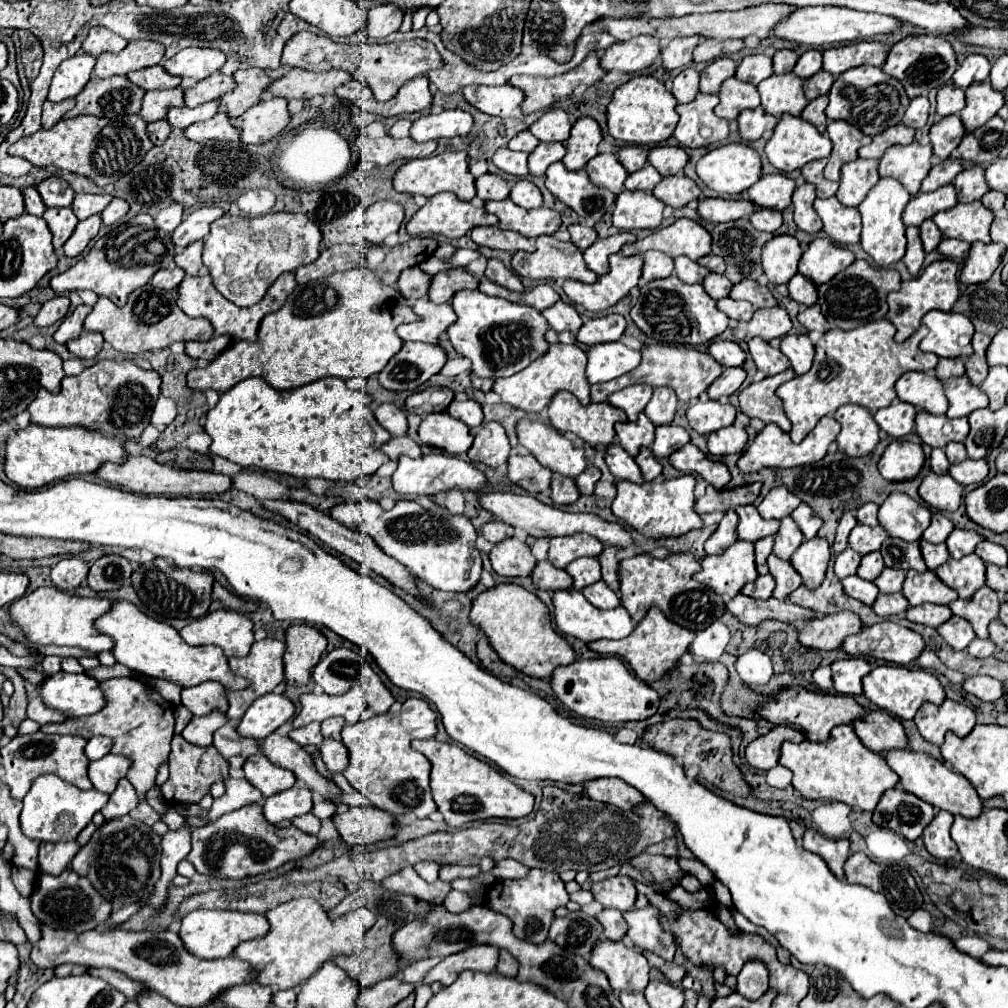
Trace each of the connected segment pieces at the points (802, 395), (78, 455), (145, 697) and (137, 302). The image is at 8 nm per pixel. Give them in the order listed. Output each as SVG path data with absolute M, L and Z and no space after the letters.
M876 320L868 326L860 326L848 332L830 330L816 342L812 368L806 374L784 382L776 390L776 396L782 400L782 408L792 422L792 430L788 432L792 442L802 442L822 416L832 416L844 404L858 404L870 412L890 406L896 400L894 384L904 372L928 372L936 368L938 356L926 354L918 348L920 340L928 334L924 324L904 344L894 342L894 330L896 328L892 322Z
M30 424L28 428L12 434L8 438L6 454L6 476L20 488L28 490L48 486L50 482L68 476L94 474L104 462L124 462L128 458L128 452L124 450L120 438L108 438L102 432L86 430L82 426L44 428L36 424Z
M110 678L110 680L100 682L100 688L106 694L104 710L100 710L98 714L92 714L92 716L66 720L62 724L44 724L44 726L40 726L40 730L48 732L48 734L84 736L86 740L94 738L98 734L110 736L113 741L110 752L128 756L134 760L126 778L140 794L140 804L136 806L136 810L130 812L130 816L152 826L154 822L161 820L161 816L146 804L144 794L156 784L158 766L162 762L166 762L166 758L168 758L170 740L174 736L174 710L172 710L172 706L168 706L168 702L162 700L162 696L156 690L152 690L150 686L146 686L134 678Z
M144 286L140 290L134 290L128 298L128 304L118 308L114 302L108 302L108 298L98 298L94 310L84 320L84 330L94 330L104 336L104 340L118 352L124 354L142 354L158 348L166 348L172 342L190 342L190 340L202 340L208 342L214 336L214 328L204 318L190 318L186 316L170 298L168 292L160 292L154 286Z

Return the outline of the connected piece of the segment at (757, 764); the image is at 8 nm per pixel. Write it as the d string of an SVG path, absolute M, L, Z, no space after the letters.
M774 726L768 734L756 738L754 742L750 742L746 746L746 762L758 770L770 770L778 764L778 756L780 756L780 746L784 740L790 742L802 742L804 734L794 730L794 728L786 728L786 726Z

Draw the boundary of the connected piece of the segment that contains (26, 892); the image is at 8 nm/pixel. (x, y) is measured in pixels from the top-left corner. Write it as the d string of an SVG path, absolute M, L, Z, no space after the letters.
M12 867L12 875L14 885L24 898L32 895L36 883L36 874L26 868Z

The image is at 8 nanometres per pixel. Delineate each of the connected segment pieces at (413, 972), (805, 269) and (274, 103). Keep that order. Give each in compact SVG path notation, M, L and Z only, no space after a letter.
M432 956L432 958L422 958L422 960L418 960L418 962L408 964L408 966L402 970L402 982L418 984L418 982L424 978L424 974L426 974L430 968L434 968L440 960L442 960L440 956Z
M816 238L810 248L802 254L798 272L810 278L816 286L826 284L838 272L848 268L854 262L854 254L828 238Z
M264 98L242 116L232 120L232 126L240 128L240 140L244 144L264 144L280 134L290 122L290 112L284 98Z

